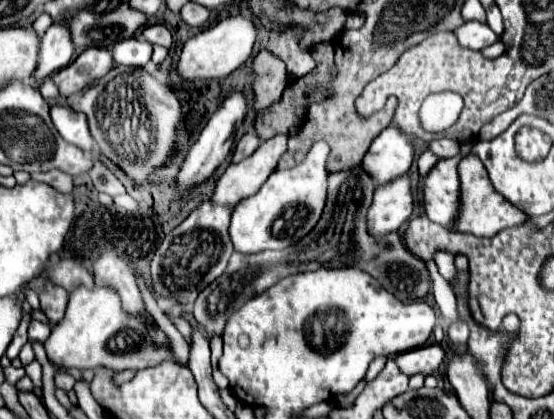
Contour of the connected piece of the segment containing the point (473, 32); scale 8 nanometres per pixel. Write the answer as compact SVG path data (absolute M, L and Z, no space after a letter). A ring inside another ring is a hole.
M465 22L457 30L453 30L453 34L457 36L459 44L469 50L483 50L485 46L491 46L497 40L495 32L487 24L479 22Z

